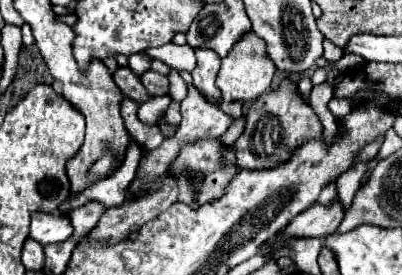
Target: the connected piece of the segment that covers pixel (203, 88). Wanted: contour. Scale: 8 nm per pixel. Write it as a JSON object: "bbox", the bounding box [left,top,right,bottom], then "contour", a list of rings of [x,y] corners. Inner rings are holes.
{"bbox":[192,50,222,100],"contour":[[[196,50],[196,58],[198,64],[192,72],[194,78],[194,86],[200,90],[202,96],[210,98],[210,100],[220,100],[222,94],[216,88],[216,74],[220,68],[220,56],[212,50]]]}

